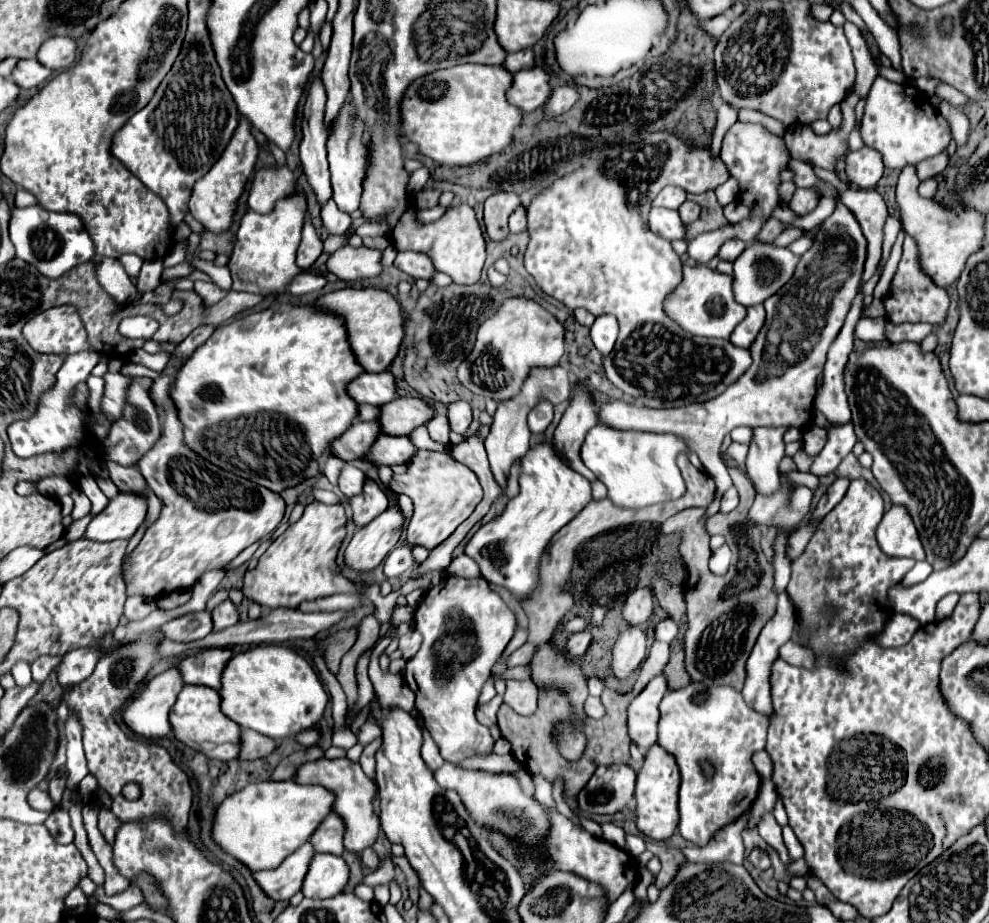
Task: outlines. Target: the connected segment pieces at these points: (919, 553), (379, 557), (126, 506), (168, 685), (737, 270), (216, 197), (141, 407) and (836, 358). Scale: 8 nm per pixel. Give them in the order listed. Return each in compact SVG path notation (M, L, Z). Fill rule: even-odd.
M893 504L877 526L877 542L887 556L925 560L925 550L917 528L905 506Z
M385 490L385 494L389 498L387 510L367 526L357 528L345 550L345 562L355 570L373 570L399 542L405 520L397 506L397 496L391 490Z
M121 492L89 522L85 538L93 542L111 542L117 538L129 540L145 520L145 514L147 502L143 496Z
M169 668L157 676L153 676L151 680L147 680L145 688L135 694L135 698L123 706L121 710L121 722L123 726L127 726L133 734L143 736L147 740L157 740L157 738L165 738L171 734L171 726L169 726L169 710L177 700L179 690L183 688L183 682L179 678L179 672L175 668Z
M751 242L743 254L733 262L733 278L735 278L735 300L743 306L755 306L765 302L769 296L773 296L783 284L789 282L789 278L795 272L797 256L793 256L787 248L777 248L773 244L761 244Z
M241 120L239 128L235 130L235 134L233 134L229 146L225 148L225 152L221 154L221 158L213 164L213 168L199 182L195 182L193 194L191 194L189 200L191 216L195 220L199 220L205 228L209 228L211 232L227 230L231 226L233 202L237 202L237 198L241 196L249 176L253 174L255 160L257 160L257 142L255 142L255 138L251 134L249 122ZM227 202L231 202L231 206Z
M133 378L127 394L127 406L125 406L123 418L111 426L107 438L101 442L105 460L117 462L121 466L137 466L139 458L143 458L143 454L159 440L161 424L159 424L159 410L149 396L151 384L153 384L151 378Z
M857 296L837 340L833 342L833 346L829 350L825 372L823 372L825 382L823 382L823 388L819 390L819 394L815 398L817 410L821 410L827 418L827 422L833 426L835 424L847 424L851 420L851 410L849 410L847 396L845 396L843 370L845 370L847 358L853 350L855 326L857 326L857 320L861 318L861 306L863 306L863 298Z

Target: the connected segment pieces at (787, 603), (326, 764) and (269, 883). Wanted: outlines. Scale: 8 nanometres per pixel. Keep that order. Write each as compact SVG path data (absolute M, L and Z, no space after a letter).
M787 592L779 594L779 602L777 602L777 612L773 614L773 618L763 626L757 644L747 660L747 680L745 680L745 688L743 688L743 698L745 702L755 710L765 714L767 718L771 718L771 696L769 696L769 668L775 662L775 658L779 656L779 646L783 646L787 642L787 630L793 630L793 620L795 620L795 610L791 600L787 598Z
M319 758L315 762L307 762L299 768L299 774L295 774L293 778L297 784L319 784L327 790L331 790L335 794L335 802L333 802L333 812L337 812L343 822L345 822L345 848L351 852L361 852L365 848L369 848L375 840L377 840L377 832L379 832L379 818L375 816L373 808L371 808L371 800L375 794L375 784L363 774L359 764L353 764L347 758L339 758L339 760L327 760L327 758Z
M305 842L279 868L255 872L253 878L271 900L275 900L275 902L289 900L293 894L297 894L301 890L301 884L303 884L303 878L307 874L313 854L315 854L313 846L309 842Z

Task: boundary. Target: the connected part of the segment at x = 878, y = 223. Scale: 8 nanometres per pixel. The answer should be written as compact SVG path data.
M851 187L847 192L841 192L841 198L851 208L855 218L861 222L863 234L869 242L865 272L862 275L862 281L867 282L875 274L877 264L881 260L883 224L885 224L885 218L889 216L887 204L875 189L871 191Z

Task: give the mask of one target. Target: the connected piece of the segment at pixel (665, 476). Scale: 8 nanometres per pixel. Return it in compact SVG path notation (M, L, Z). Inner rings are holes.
M597 424L587 432L581 448L583 464L607 486L609 500L621 508L645 508L651 504L661 504L677 500L683 490L683 478L675 464L679 452L687 452L689 460L697 464L697 456L689 452L687 444L673 434L653 434L653 432L631 432L615 430L605 424Z

